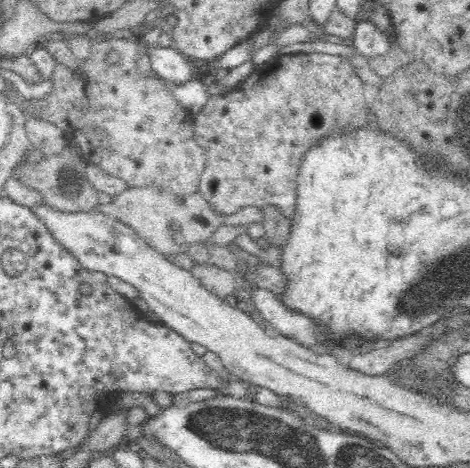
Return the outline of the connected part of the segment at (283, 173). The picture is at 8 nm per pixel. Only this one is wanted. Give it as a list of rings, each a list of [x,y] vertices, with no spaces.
[[[294,53],[276,54],[268,59],[265,63],[257,65],[248,78],[231,88],[223,95],[212,95],[207,100],[202,110],[194,114],[194,129],[193,138],[204,149],[206,156],[205,167],[199,179],[199,193],[208,201],[208,204],[220,214],[234,214],[244,206],[266,206],[272,204],[284,213],[286,218],[292,220],[296,205],[297,205],[297,176],[300,166],[300,161],[308,149],[311,149],[318,141],[323,141],[323,138],[332,136],[340,129],[350,132],[351,130],[360,128],[368,123],[368,118],[371,117],[370,105],[364,98],[364,83],[360,77],[356,75],[352,62],[346,57],[338,55],[330,55],[325,53]]]

